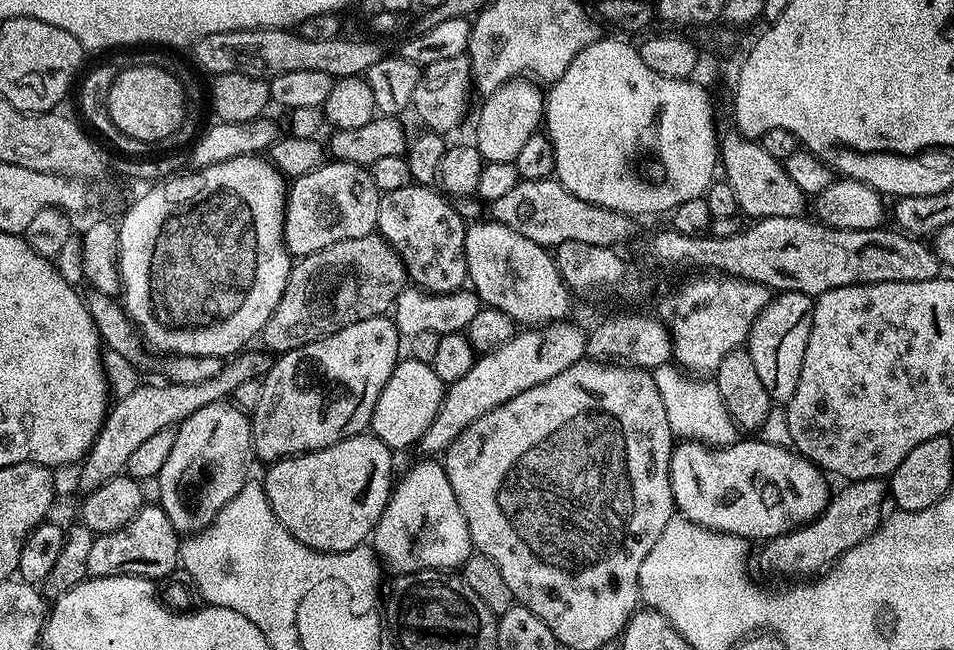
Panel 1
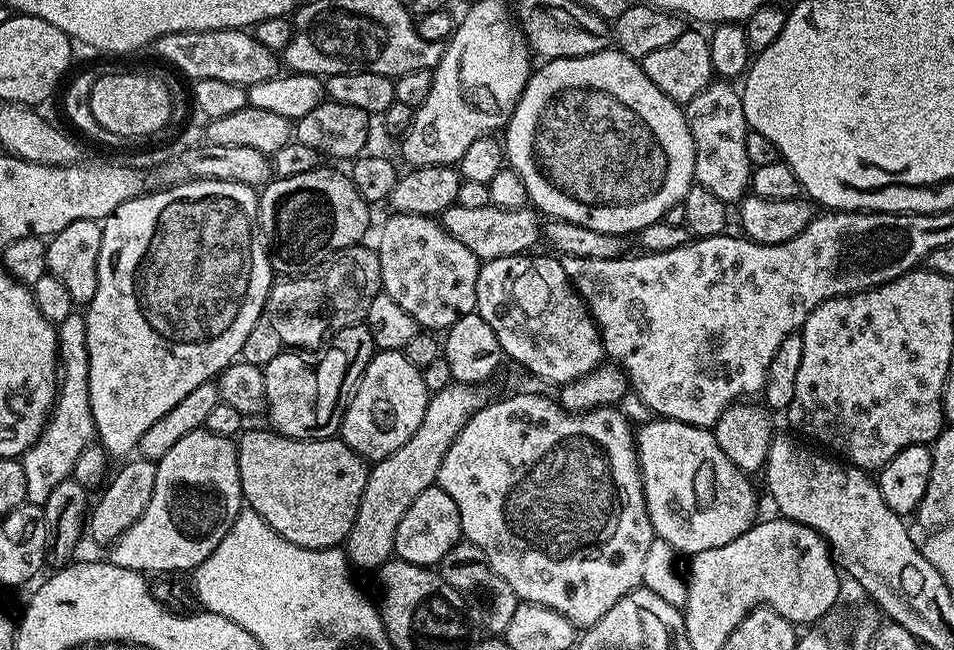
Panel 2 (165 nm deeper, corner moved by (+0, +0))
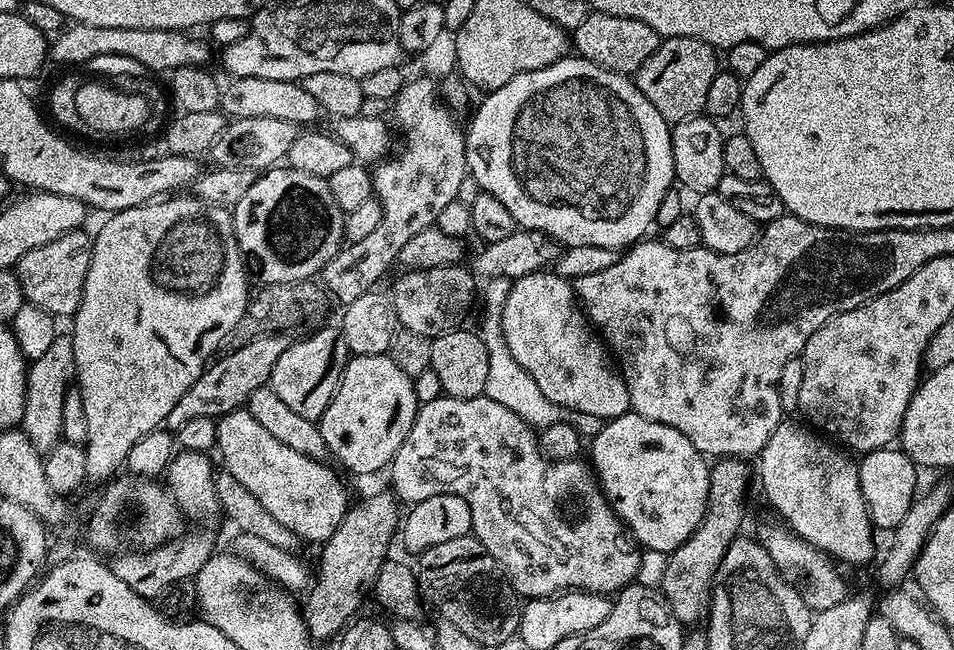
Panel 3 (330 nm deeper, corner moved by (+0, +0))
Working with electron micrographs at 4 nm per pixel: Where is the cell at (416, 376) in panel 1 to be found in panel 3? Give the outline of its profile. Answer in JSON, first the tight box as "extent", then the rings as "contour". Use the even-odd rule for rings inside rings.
{"extent":[318,354,417,476],"contour":[[[387,354],[352,356],[340,375],[340,385],[330,406],[326,406],[318,421],[329,457],[341,469],[349,468],[360,476],[383,468],[385,471],[396,457],[398,446],[406,442],[406,434],[410,434],[410,426],[414,426],[417,407],[412,377],[402,374]]]}

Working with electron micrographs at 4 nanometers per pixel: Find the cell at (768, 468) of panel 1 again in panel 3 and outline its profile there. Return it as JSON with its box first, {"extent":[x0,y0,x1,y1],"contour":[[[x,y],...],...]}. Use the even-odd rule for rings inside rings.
{"extent":[590,410,710,554],"contour":[[[629,410],[607,421],[602,432],[590,440],[590,446],[590,464],[600,489],[611,501],[612,509],[624,521],[625,528],[641,549],[667,554],[682,546],[682,542],[686,542],[694,530],[698,530],[708,505],[710,464],[694,446],[694,442],[686,438],[686,434],[678,434],[674,426],[650,422],[650,418],[642,418]]]}

